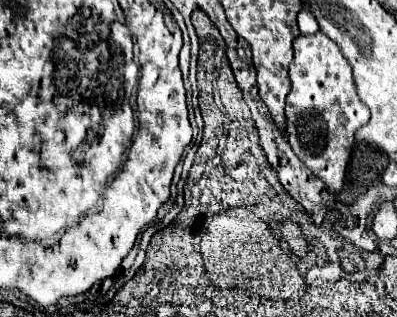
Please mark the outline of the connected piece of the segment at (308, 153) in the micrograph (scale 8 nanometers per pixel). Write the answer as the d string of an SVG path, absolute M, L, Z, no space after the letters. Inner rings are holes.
M300 35L294 41L290 81L292 91L286 101L288 143L298 159L316 173L330 191L340 191L354 145L354 133L370 117L368 107L356 93L352 67L328 35Z

